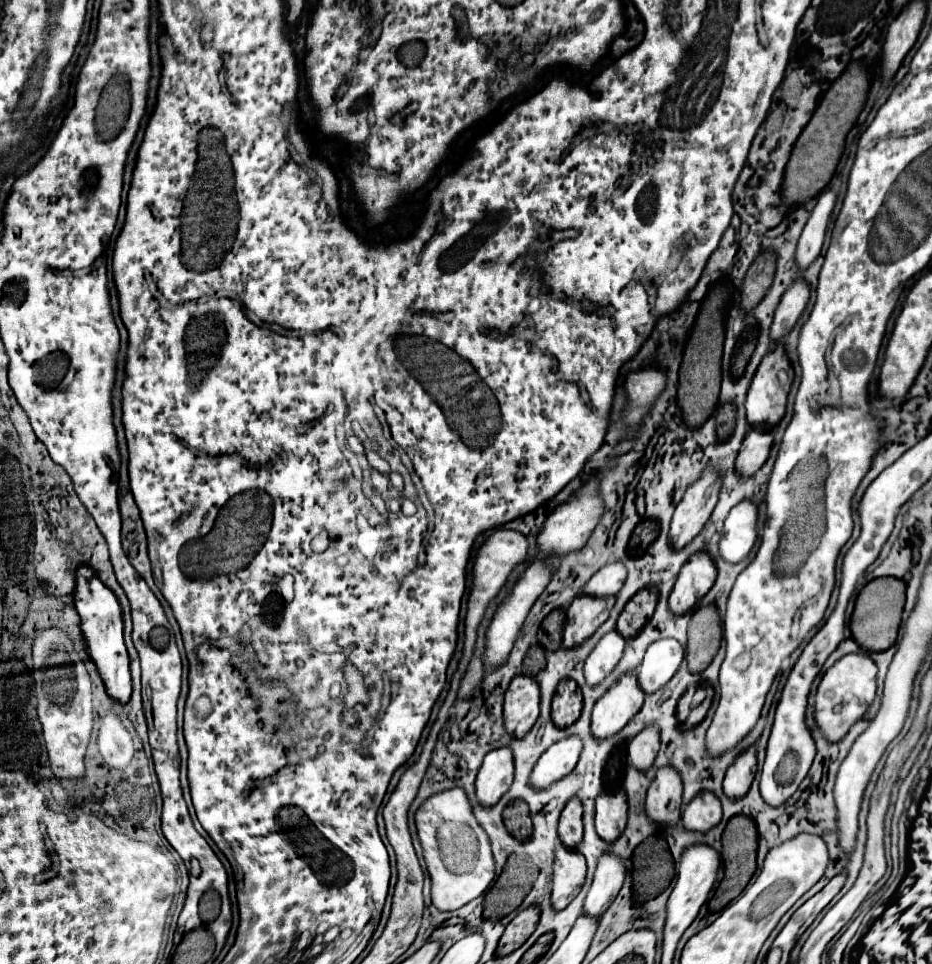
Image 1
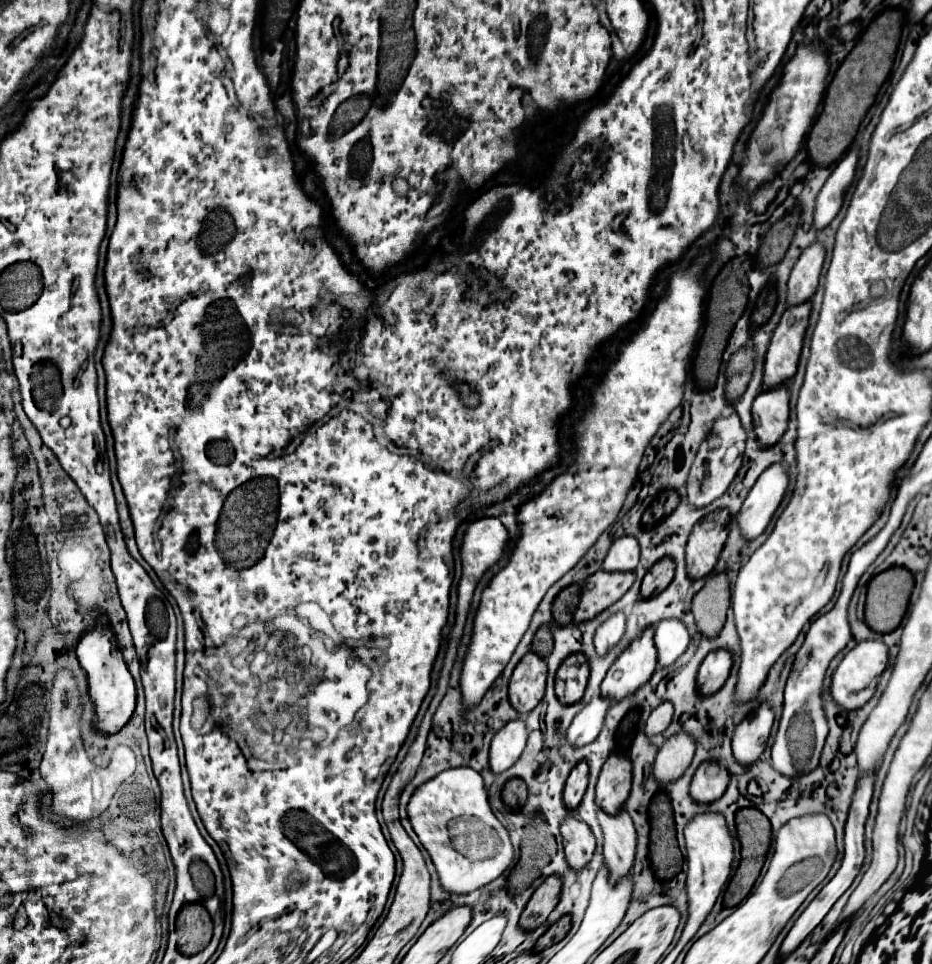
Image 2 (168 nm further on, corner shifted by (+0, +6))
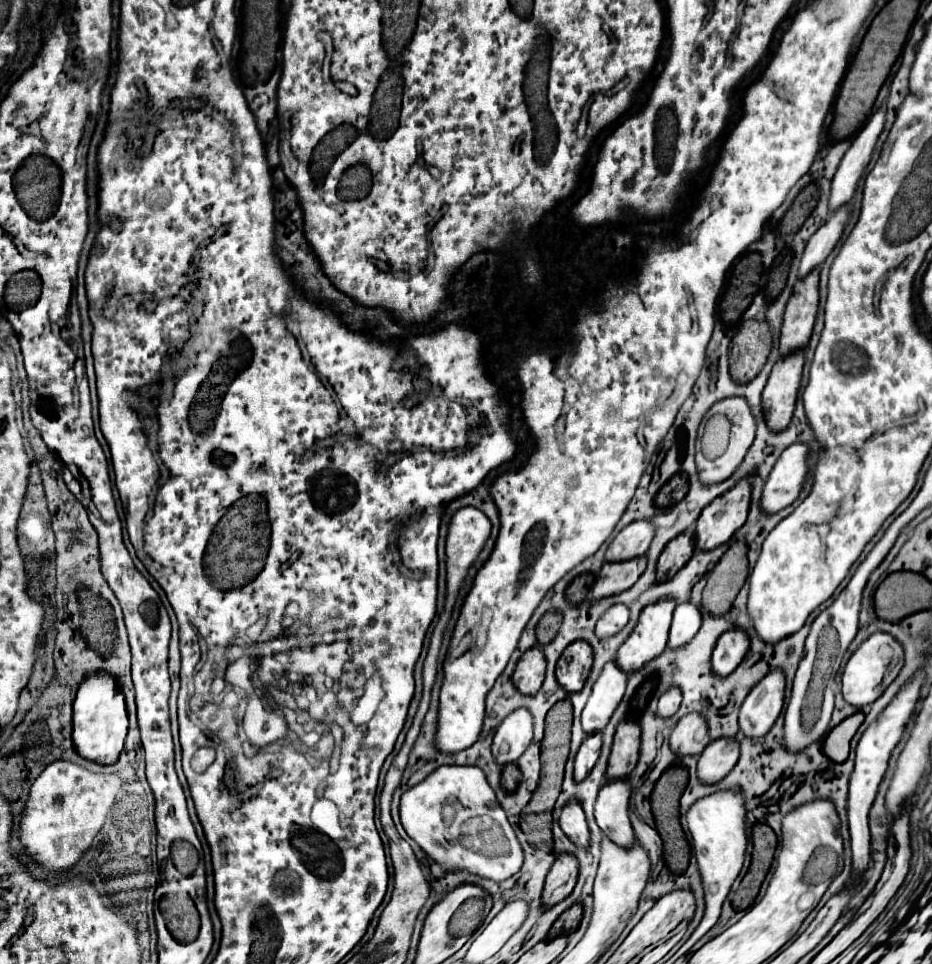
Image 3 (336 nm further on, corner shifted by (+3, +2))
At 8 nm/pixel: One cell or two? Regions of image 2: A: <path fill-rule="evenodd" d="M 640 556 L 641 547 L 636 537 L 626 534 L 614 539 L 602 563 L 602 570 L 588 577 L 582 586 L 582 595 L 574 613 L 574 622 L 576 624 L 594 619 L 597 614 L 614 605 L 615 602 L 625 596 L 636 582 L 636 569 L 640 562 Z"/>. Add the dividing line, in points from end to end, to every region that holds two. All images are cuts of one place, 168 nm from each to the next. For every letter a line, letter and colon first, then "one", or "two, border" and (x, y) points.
A: two, border (602, 570), (619, 569), (635, 570)

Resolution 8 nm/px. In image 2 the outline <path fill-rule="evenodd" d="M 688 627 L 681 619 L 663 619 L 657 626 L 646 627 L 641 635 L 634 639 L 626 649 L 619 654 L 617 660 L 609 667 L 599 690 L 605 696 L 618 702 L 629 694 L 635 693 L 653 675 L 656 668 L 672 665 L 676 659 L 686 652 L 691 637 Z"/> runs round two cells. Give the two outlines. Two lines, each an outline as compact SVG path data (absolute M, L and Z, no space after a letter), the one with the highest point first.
M663 619L657 623L654 641L658 652L658 668L672 665L686 652L691 637L681 619Z
M655 625L646 627L641 635L619 654L600 685L599 690L602 694L618 702L629 694L635 693L645 685L646 681L649 681L658 668L655 633Z

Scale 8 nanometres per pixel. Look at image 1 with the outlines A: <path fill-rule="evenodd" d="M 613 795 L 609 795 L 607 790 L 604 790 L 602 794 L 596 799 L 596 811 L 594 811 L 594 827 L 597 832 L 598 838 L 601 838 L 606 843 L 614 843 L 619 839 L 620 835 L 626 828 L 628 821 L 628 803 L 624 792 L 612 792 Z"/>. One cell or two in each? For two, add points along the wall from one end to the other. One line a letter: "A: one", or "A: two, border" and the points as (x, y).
A: one

